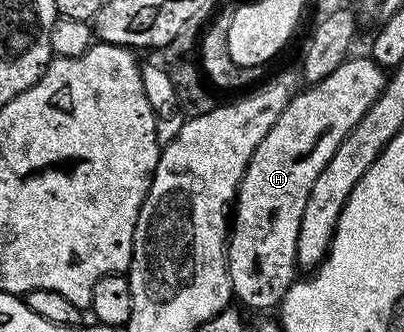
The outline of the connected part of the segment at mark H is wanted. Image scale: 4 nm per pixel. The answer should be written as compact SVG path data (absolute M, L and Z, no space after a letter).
M351 56L331 72L324 80L299 89L291 98L288 108L280 112L280 120L272 124L268 136L260 140L252 160L247 164L242 181L238 183L236 201L232 206L232 225L228 230L226 244L226 263L230 273L230 289L233 297L254 310L270 310L281 303L288 288L296 280L296 236L300 236L300 216L304 216L304 204L308 204L308 192L316 176L324 169L324 164L332 160L332 152L340 148L344 136L368 108L372 108L380 93L380 67L373 58Z

